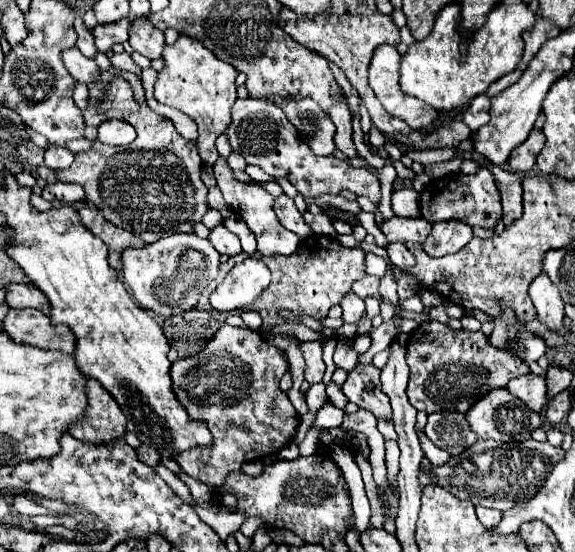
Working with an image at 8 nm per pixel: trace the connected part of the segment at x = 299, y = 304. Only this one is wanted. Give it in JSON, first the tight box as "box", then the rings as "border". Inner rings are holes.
{"box":[252,236,365,416],"border":[[[311,236],[301,242],[297,252],[299,252],[299,268],[289,268],[289,264],[291,264],[289,260],[293,256],[271,256],[271,258],[255,256],[257,260],[265,262],[265,266],[271,270],[273,278],[271,278],[269,288],[252,304],[252,310],[259,312],[259,316],[263,318],[261,336],[265,336],[273,346],[279,346],[287,352],[291,376],[293,376],[293,388],[287,392],[287,396],[297,413],[303,416],[307,412],[307,404],[305,404],[303,394],[299,392],[301,382],[303,382],[303,370],[305,370],[301,340],[291,332],[275,332],[275,328],[285,322],[301,322],[301,316],[309,316],[313,320],[325,318],[329,308],[339,304],[343,300],[343,294],[347,294],[351,290],[351,284],[365,276],[365,250],[345,248],[335,238]],[[279,288],[281,290],[285,288],[285,290],[279,294]],[[275,290],[277,290],[277,294],[275,294]],[[279,296],[281,296],[281,300],[279,300]]]}

